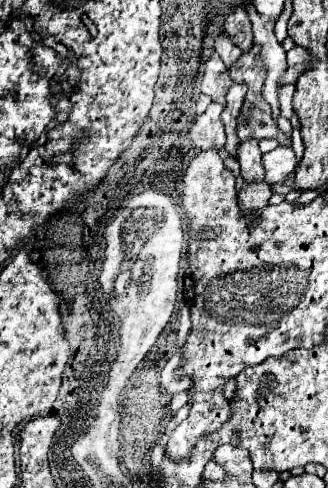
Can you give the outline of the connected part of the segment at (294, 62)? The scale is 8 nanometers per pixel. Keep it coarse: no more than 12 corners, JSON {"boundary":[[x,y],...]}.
{"boundary":[[294,46],[288,52],[288,70],[284,84],[312,66],[312,54]]}

